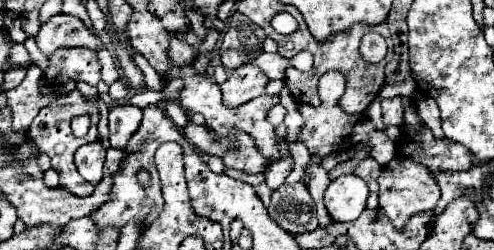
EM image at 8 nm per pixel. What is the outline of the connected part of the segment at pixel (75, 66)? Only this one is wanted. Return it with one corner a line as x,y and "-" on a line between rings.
84,47
58,49
48,61
48,69
44,71
44,79
48,85
60,85
62,81
86,81
90,85
100,83
100,61
94,51

